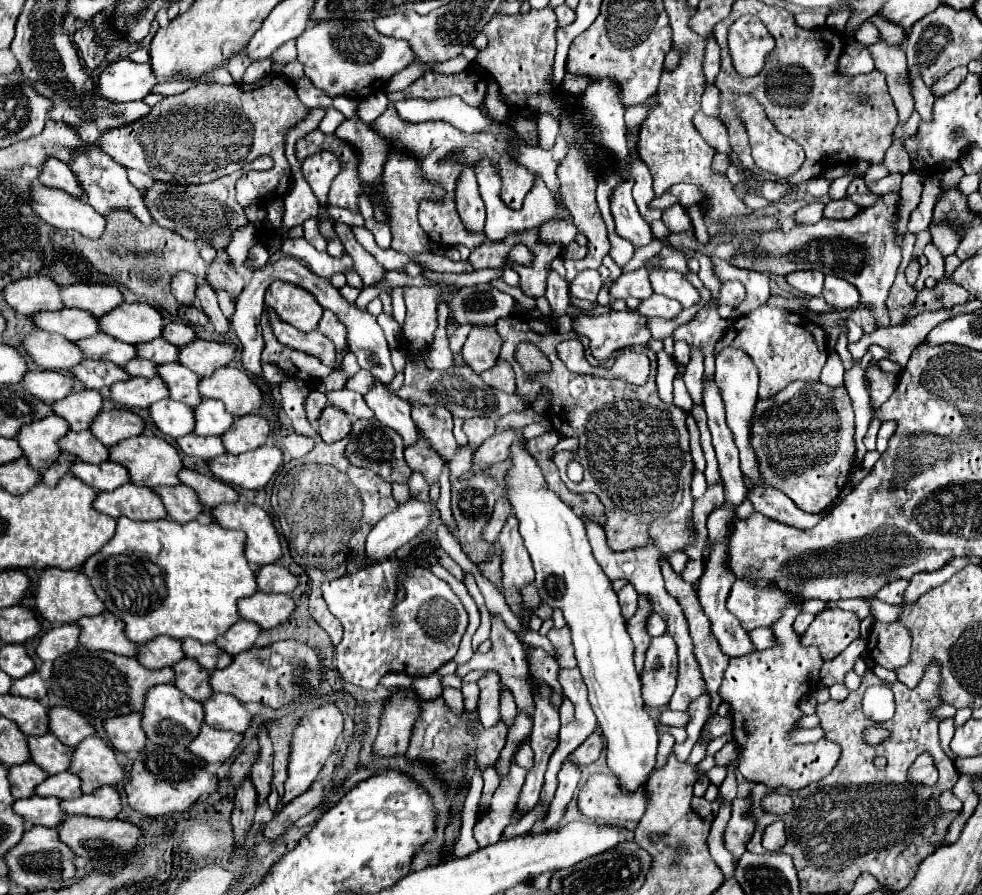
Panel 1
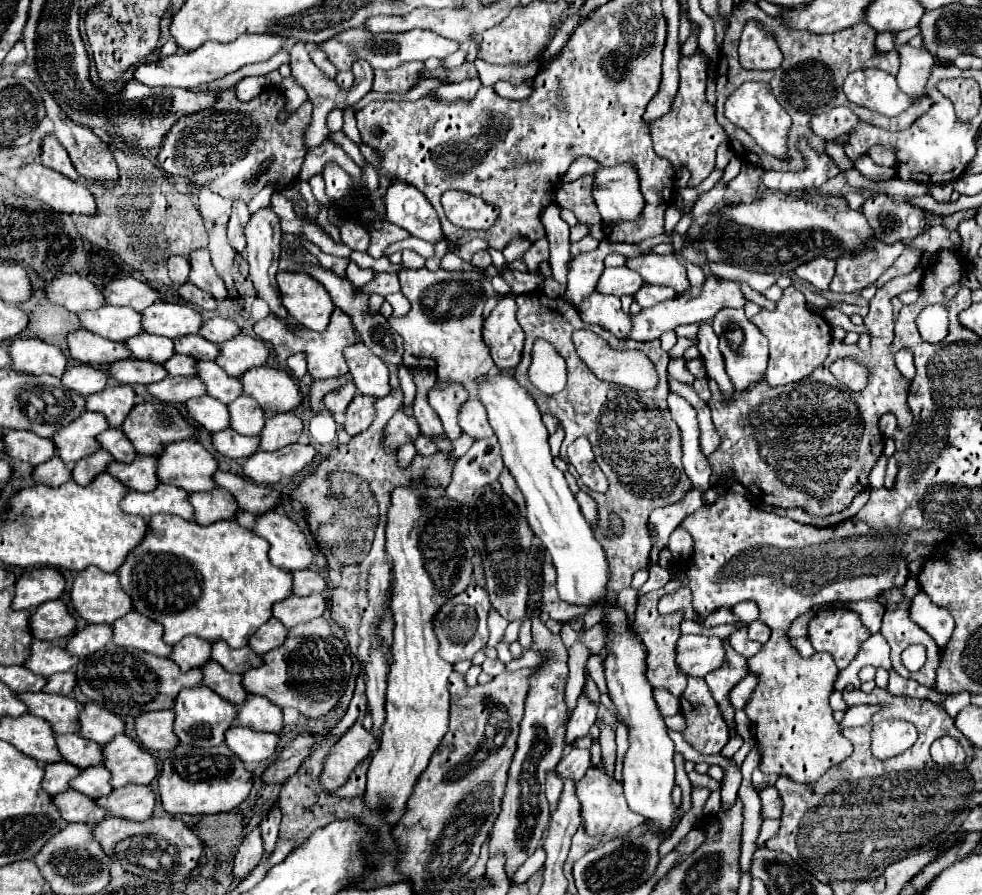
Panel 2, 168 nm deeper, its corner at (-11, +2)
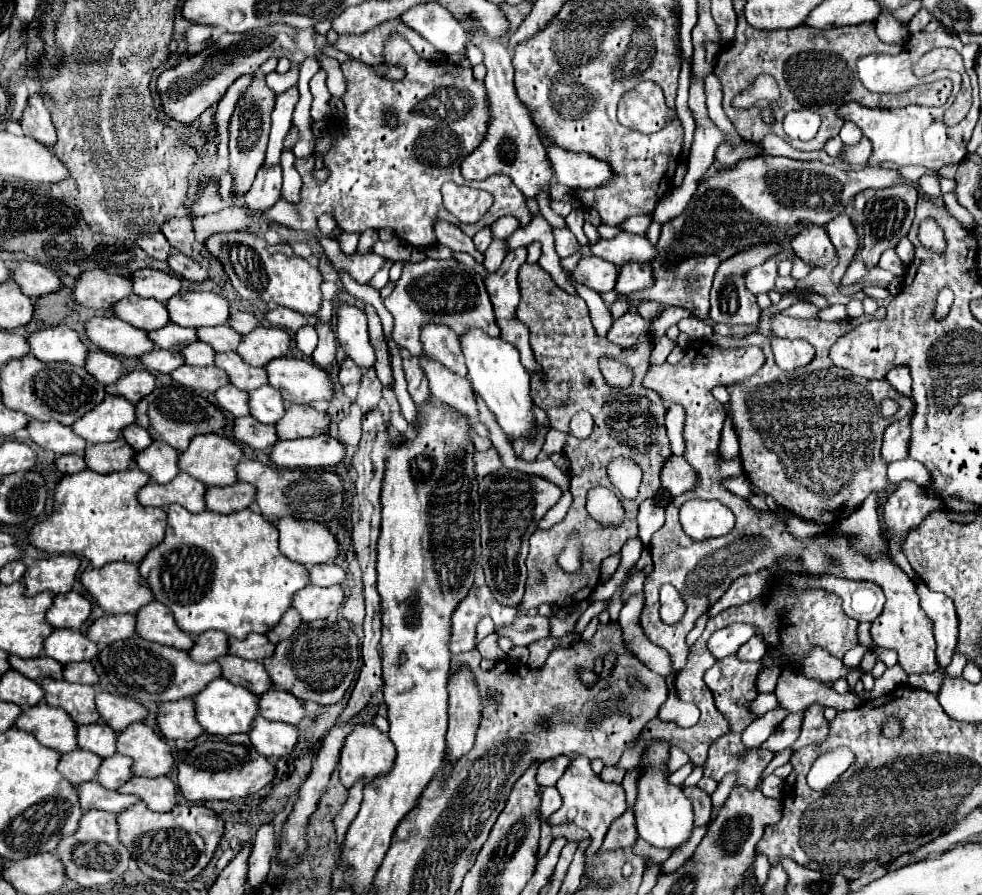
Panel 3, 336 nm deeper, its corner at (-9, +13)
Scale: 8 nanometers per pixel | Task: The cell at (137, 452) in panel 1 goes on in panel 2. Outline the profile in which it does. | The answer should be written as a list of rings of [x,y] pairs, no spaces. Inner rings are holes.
[[[181,440],[163,450],[157,474],[163,484],[173,484],[187,492],[203,492],[217,488],[213,480],[217,470],[217,458],[197,440]]]

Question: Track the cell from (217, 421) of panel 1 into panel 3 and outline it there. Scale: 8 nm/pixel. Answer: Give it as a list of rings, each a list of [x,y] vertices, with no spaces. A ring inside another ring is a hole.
[[[263,385],[249,391],[249,409],[251,409],[251,417],[265,425],[277,423],[285,413],[281,393],[275,391],[271,385]]]

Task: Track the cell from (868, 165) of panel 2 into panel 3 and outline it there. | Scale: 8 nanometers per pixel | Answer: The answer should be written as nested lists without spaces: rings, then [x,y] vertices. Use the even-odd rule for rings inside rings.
[[[847,123],[847,125],[843,125],[841,127],[841,133],[839,133],[839,137],[841,137],[841,141],[845,143],[845,145],[857,145],[859,141],[861,141],[861,137],[863,137],[863,133],[861,133],[861,129],[857,129],[857,125],[855,123]]]

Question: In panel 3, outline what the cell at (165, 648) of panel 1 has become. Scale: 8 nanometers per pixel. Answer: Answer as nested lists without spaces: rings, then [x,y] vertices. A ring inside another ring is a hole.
[[[205,631],[195,635],[195,645],[187,653],[197,663],[211,663],[227,653],[227,635],[223,631]]]

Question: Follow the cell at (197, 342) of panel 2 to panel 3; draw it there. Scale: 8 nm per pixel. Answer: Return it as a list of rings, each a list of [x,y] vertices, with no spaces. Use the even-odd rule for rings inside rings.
[[[225,325],[201,327],[201,329],[197,329],[197,337],[199,337],[199,341],[209,343],[215,351],[235,351],[235,347],[239,345],[239,339],[241,339],[239,333],[235,333],[231,327],[225,327]]]

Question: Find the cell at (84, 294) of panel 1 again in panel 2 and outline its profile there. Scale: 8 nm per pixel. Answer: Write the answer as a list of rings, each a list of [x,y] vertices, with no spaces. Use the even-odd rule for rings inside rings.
[[[121,278],[113,280],[103,288],[103,294],[107,294],[107,304],[113,306],[129,306],[133,310],[143,312],[147,306],[161,300],[161,292],[151,288],[147,282],[137,278]]]

